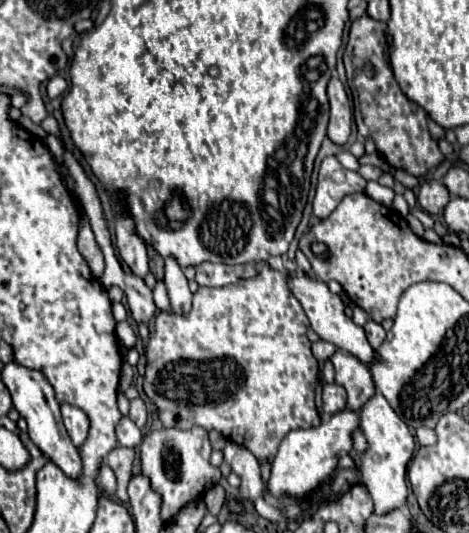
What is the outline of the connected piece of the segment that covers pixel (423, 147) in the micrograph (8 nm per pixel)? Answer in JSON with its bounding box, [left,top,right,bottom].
[343,16,444,178]

